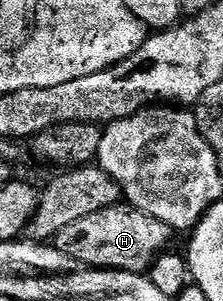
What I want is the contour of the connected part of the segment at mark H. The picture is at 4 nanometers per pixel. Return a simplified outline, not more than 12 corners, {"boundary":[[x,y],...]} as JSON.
{"boundary":[[130,205],[89,213],[53,246],[86,267],[141,275],[171,227]]}

